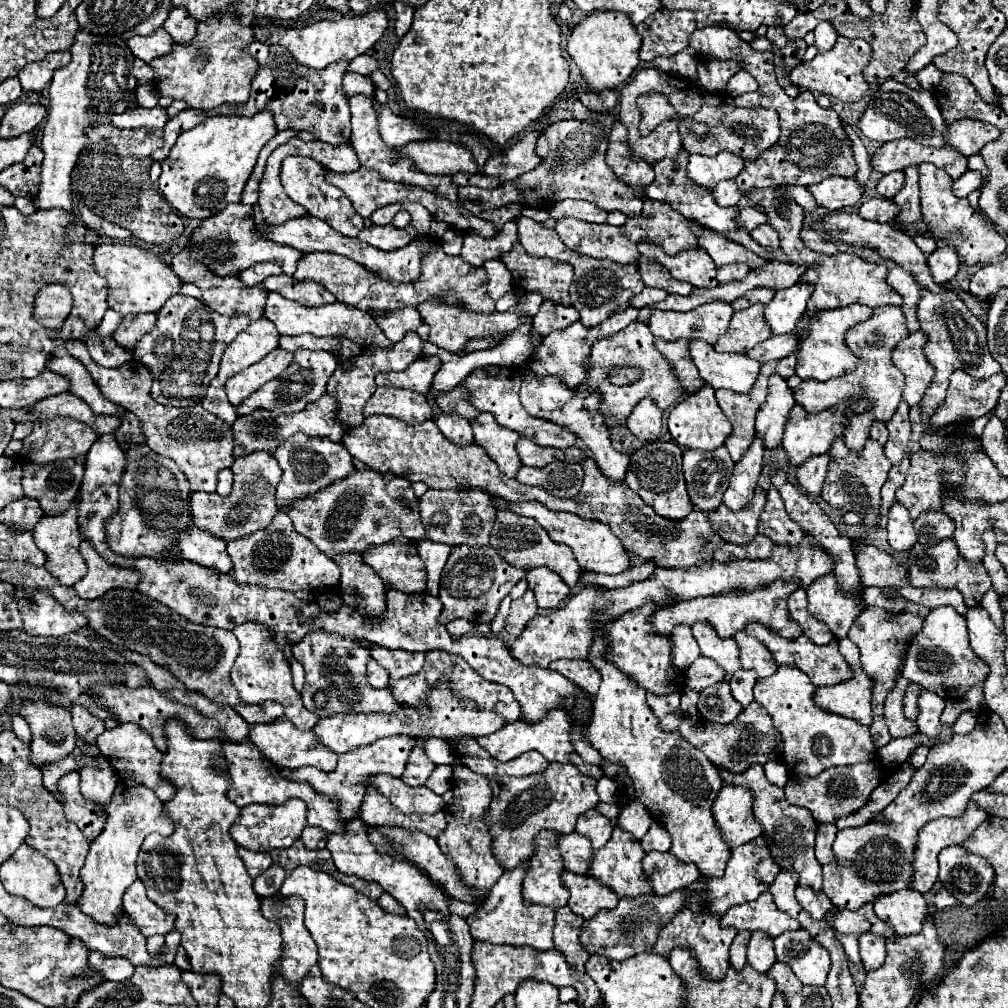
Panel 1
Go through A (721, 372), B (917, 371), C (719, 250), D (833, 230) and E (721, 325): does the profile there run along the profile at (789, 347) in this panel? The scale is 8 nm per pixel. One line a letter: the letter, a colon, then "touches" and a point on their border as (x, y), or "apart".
A: touches (754, 359)
B: apart
C: apart
D: apart
E: apart

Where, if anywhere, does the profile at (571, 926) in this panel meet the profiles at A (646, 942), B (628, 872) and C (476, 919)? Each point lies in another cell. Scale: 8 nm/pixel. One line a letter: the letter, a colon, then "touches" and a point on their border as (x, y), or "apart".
A: touches (580, 941)
B: apart
C: touches (552, 929)

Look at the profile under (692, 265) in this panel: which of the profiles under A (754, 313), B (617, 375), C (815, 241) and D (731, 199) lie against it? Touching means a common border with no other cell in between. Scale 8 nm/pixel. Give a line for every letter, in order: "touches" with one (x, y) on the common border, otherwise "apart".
A: apart
B: apart
C: apart
D: apart

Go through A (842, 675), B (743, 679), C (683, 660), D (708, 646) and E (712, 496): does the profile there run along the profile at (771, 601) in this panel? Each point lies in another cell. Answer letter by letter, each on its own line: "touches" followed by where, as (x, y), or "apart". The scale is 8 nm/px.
A: touches (773, 631)
B: apart
C: touches (680, 624)
D: touches (714, 628)
E: apart

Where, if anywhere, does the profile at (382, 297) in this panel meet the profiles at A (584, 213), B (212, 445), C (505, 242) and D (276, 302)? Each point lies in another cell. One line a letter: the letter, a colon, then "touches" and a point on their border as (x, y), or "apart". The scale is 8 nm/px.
A: apart
B: apart
C: touches (468, 263)
D: touches (352, 307)

